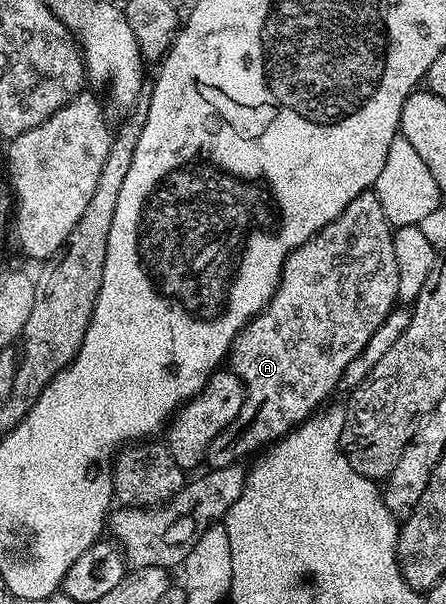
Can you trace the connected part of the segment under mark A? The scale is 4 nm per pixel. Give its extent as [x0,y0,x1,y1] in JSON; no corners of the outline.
[206,191,398,469]

